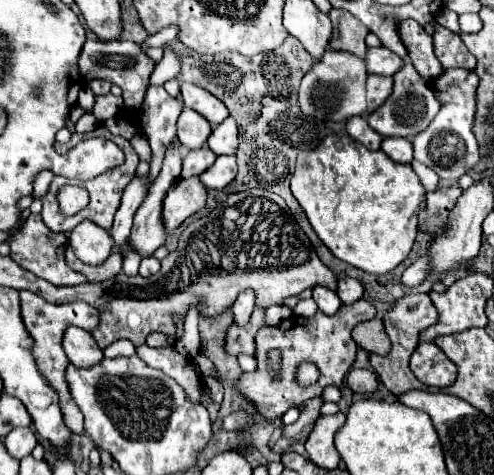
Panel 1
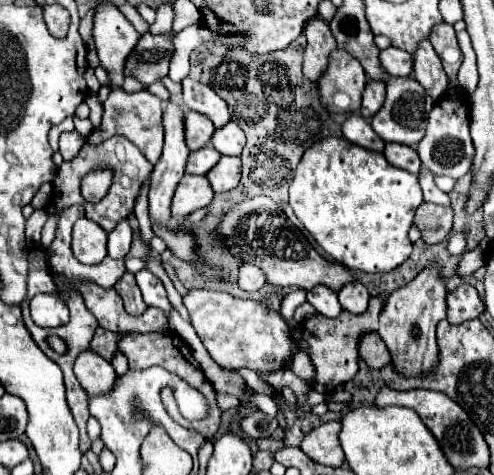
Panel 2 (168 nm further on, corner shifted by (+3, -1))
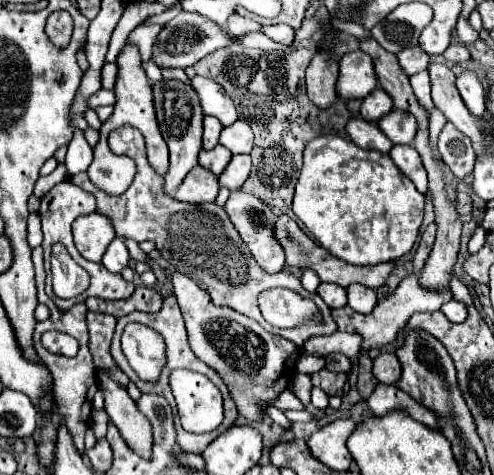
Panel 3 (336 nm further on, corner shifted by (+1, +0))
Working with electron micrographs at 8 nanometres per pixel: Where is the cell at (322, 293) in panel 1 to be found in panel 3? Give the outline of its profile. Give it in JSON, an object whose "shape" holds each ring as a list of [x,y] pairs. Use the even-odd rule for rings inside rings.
{"shape":[[[319,284],[317,292],[329,308],[341,308],[347,304],[347,292],[337,284]]]}

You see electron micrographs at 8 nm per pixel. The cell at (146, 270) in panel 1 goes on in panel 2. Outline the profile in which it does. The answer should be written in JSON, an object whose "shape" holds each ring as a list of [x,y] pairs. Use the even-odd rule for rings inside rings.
{"shape":[[[139,271],[135,277],[137,277],[137,285],[141,287],[145,303],[147,305],[157,305],[157,308],[161,309],[169,318],[171,304],[163,283],[151,271]]]}

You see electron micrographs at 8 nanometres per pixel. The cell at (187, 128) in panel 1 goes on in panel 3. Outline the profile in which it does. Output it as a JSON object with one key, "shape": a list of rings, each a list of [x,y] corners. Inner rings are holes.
{"shape":[[[205,116],[203,118],[203,148],[211,150],[217,142],[219,142],[219,134],[221,134],[221,122],[215,120],[213,116]]]}

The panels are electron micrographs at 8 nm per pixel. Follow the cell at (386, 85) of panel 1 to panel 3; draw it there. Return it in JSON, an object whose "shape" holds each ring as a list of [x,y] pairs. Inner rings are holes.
{"shape":[[[375,88],[361,104],[361,116],[369,122],[377,122],[381,116],[385,116],[393,108],[393,100],[383,88]]]}

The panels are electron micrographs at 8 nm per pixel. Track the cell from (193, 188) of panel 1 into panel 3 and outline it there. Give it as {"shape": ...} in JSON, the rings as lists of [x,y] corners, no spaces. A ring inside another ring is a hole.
{"shape":[[[195,166],[183,180],[183,184],[175,190],[173,198],[179,202],[189,204],[203,204],[203,202],[215,202],[215,196],[219,192],[217,176],[211,170],[205,170],[201,166]]]}

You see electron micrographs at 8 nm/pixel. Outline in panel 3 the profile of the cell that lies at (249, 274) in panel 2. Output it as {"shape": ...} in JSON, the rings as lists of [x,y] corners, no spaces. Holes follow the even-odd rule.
{"shape":[[[231,192],[227,204],[225,204],[225,212],[229,214],[231,222],[235,224],[239,236],[243,238],[243,242],[247,244],[249,252],[255,256],[255,262],[265,270],[265,272],[279,272],[283,270],[283,262],[285,262],[285,256],[283,256],[283,250],[279,246],[279,242],[275,242],[273,238],[273,224],[275,224],[275,214],[267,208],[267,204],[263,204],[259,198],[251,196],[251,194],[245,194],[245,192]]]}

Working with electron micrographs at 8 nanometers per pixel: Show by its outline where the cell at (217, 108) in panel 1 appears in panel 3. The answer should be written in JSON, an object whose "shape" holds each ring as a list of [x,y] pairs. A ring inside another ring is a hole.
{"shape":[[[195,76],[191,80],[191,86],[195,88],[195,92],[199,96],[199,104],[205,114],[215,116],[217,120],[221,120],[223,126],[231,126],[237,120],[237,110],[235,110],[231,98],[227,96],[227,92],[219,84],[215,84],[213,80]]]}

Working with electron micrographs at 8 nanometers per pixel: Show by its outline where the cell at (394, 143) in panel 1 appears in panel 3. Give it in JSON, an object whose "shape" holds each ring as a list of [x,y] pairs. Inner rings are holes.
{"shape":[[[393,146],[389,156],[397,164],[397,168],[413,180],[417,190],[425,194],[425,190],[427,190],[427,172],[425,172],[421,156],[415,152],[415,148],[413,146]]]}

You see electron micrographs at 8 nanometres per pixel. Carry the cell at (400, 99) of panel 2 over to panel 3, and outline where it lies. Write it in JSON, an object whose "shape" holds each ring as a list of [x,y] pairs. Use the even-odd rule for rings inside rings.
{"shape":[[[391,110],[387,116],[383,116],[377,126],[381,132],[393,142],[393,144],[411,144],[417,134],[417,120],[411,112],[403,110]]]}

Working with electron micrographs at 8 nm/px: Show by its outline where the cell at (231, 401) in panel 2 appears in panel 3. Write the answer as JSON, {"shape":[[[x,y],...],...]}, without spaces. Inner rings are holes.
{"shape":[[[286,389],[281,393],[274,401],[271,402],[271,406],[274,406],[280,410],[303,410],[305,406],[301,401],[294,395],[290,393],[289,389]]]}

